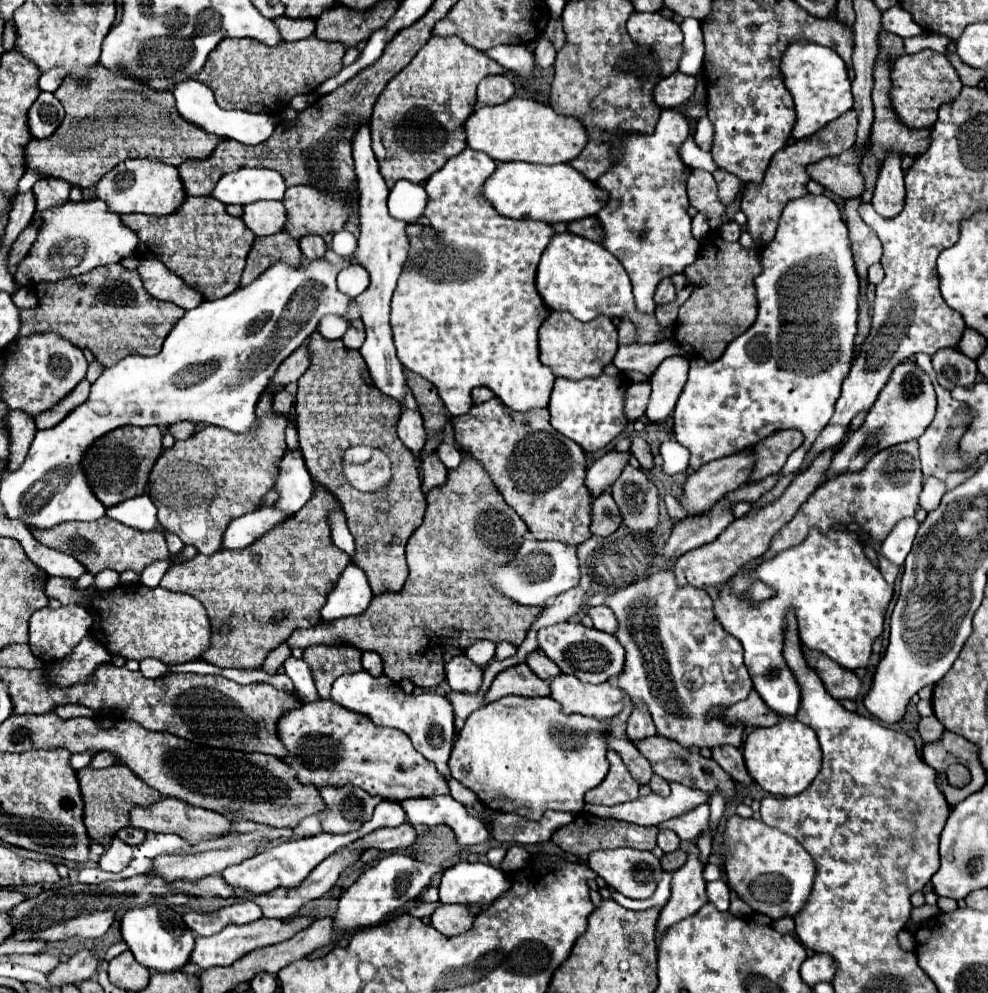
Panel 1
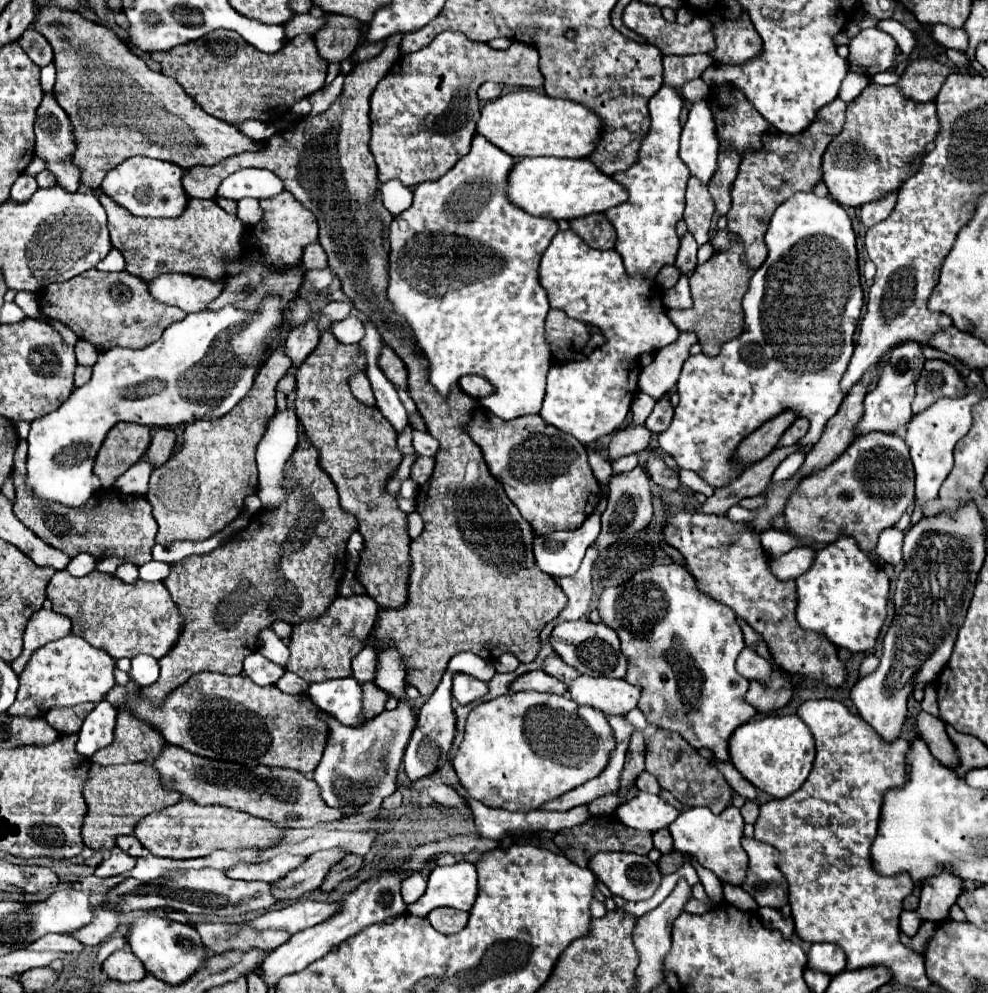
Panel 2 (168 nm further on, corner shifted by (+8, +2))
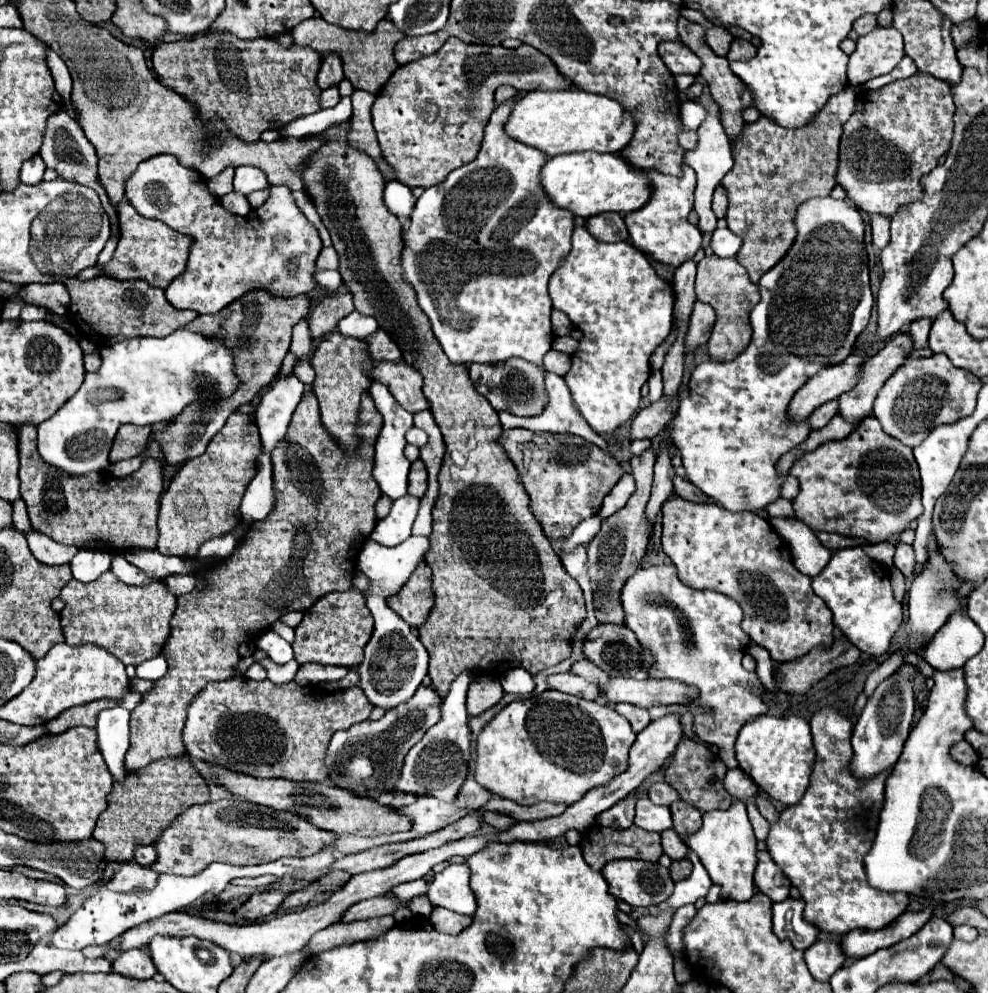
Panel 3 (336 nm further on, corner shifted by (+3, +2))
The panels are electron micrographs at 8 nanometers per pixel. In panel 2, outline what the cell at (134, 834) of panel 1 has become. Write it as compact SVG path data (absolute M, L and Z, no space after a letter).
M129 835L129 837L117 837L117 847L121 851L129 853L131 857L141 857L143 855L143 845L133 835Z

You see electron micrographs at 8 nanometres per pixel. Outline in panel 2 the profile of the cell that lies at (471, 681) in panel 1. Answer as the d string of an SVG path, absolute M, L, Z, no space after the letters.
M457 673L453 677L453 697L461 703L461 705L467 705L471 701L477 701L481 699L483 695L487 695L489 687L487 683L471 677L471 675L465 675L465 673Z

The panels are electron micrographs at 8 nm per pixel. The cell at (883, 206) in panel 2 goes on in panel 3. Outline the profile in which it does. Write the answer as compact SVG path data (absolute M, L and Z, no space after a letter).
M872 215L870 217L870 225L872 225L872 241L876 247L886 247L888 239L890 239L890 219L884 215Z

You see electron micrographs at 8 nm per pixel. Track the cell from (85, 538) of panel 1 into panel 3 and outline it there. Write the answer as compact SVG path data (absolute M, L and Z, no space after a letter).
M18 427L18 447L20 447L20 495L26 501L28 517L34 529L42 531L50 539L62 545L74 545L78 549L98 549L106 553L128 553L132 549L156 549L158 541L158 507L162 493L162 461L146 457L142 467L128 477L114 477L110 473L92 473L88 477L72 479L58 469L50 469L36 451L36 427Z

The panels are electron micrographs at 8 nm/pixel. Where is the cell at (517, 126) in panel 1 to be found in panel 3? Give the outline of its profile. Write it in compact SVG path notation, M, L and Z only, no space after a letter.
M580 89L528 91L514 103L504 131L516 141L540 149L548 157L576 151L618 153L632 139L634 119L630 113L622 113L622 107L614 99L604 95L592 95Z

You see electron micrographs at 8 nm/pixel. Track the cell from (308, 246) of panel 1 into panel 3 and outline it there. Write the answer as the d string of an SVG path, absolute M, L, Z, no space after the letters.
M324 247L318 255L316 269L336 269L338 267L338 255L332 247Z

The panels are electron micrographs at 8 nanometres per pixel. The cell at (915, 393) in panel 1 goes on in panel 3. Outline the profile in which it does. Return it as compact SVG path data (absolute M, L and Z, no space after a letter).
M914 321L914 325L908 327L908 335L914 341L914 351L928 347L928 333L930 333L932 321Z

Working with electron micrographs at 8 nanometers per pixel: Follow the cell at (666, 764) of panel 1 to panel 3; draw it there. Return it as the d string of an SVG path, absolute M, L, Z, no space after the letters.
M682 737L676 745L670 765L662 769L662 775L664 775L664 781L680 793L682 801L706 813L706 811L716 811L716 809L728 809L732 805L730 793L722 785L726 771L728 767L722 763L722 759L714 755L704 743L696 743L694 739Z

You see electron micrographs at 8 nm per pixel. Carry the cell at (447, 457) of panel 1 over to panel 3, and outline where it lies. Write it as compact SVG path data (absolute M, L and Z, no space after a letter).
M412 427L410 433L406 433L406 441L412 443L412 445L416 445L416 447L424 447L428 443L428 435L422 429Z

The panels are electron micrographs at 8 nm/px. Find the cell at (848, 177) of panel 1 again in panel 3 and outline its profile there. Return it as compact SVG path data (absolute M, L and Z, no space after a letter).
M916 73L908 79L894 81L876 91L862 91L856 97L856 111L844 123L844 135L840 139L840 161L836 171L838 185L844 187L848 199L866 213L880 213L892 217L898 207L922 197L920 177L930 173L940 157L948 151L954 129L954 103L950 85L926 73Z

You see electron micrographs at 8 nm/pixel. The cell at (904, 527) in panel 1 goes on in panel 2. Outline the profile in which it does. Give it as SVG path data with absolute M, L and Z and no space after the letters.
M889 527L889 529L885 529L885 531L879 535L875 553L877 553L885 563L899 565L901 559L903 559L901 547L903 547L903 531L899 531L899 529L895 529L895 527Z

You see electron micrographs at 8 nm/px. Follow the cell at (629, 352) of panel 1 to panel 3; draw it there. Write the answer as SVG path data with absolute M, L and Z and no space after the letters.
M556 337L552 349L556 349L556 351L564 351L564 353L572 355L572 353L578 351L578 341L576 341L574 337Z

